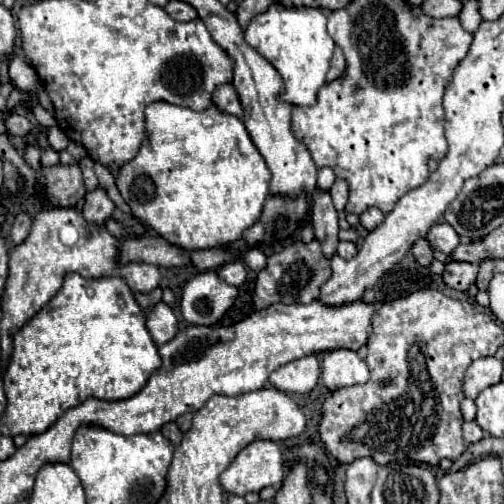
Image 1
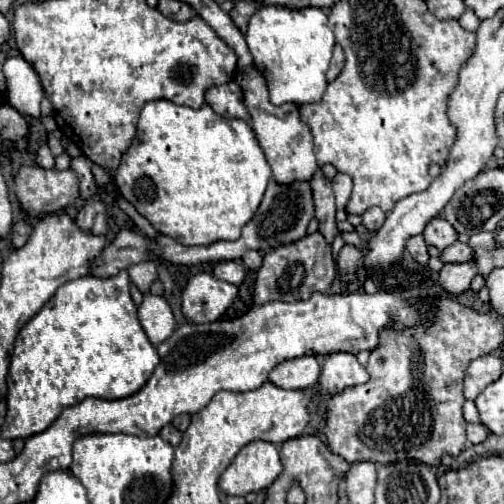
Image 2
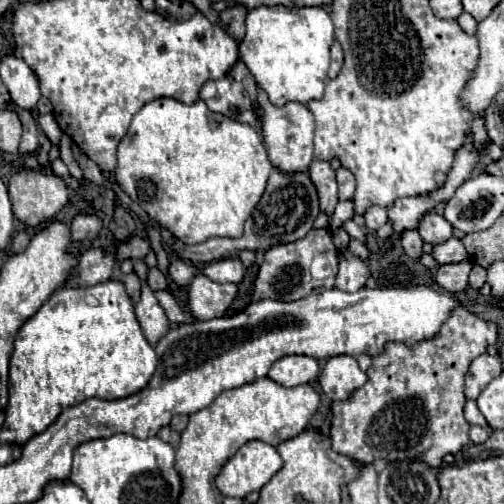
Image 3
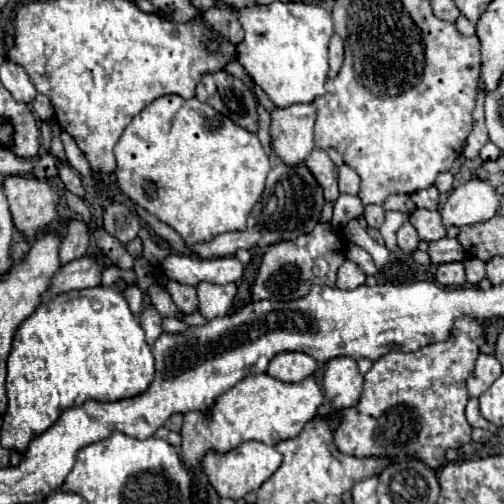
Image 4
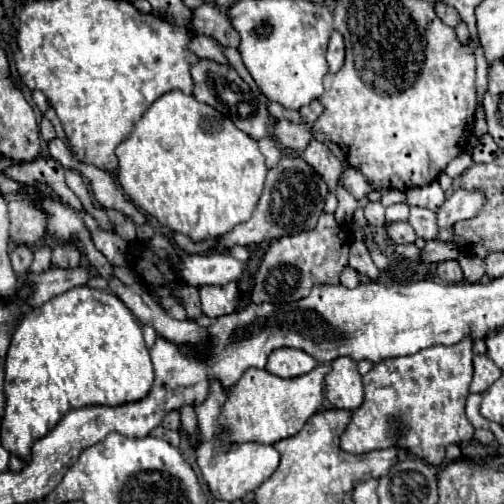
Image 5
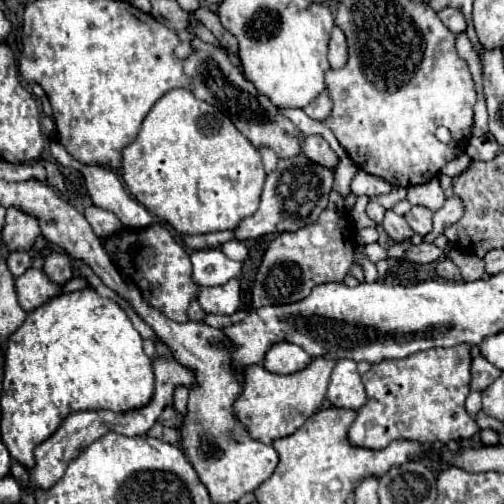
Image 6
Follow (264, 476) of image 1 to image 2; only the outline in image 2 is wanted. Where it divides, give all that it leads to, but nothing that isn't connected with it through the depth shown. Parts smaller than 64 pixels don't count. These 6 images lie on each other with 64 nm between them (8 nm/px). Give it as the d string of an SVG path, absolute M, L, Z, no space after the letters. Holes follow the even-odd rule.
M256 440L256 442L246 444L236 454L236 458L232 460L232 464L222 472L218 484L220 484L220 488L226 494L246 496L248 492L260 492L262 488L268 488L280 474L282 474L282 462L280 462L278 446L274 446L270 442L264 442L264 440Z

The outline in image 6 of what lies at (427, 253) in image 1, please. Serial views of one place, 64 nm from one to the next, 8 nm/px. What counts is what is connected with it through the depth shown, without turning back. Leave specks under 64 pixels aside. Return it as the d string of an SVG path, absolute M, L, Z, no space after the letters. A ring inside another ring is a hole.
M386 212L384 222L382 222L386 234L394 240L394 242L402 242L402 240L410 240L412 238L412 228L408 226L408 222L402 216L396 216L394 212Z

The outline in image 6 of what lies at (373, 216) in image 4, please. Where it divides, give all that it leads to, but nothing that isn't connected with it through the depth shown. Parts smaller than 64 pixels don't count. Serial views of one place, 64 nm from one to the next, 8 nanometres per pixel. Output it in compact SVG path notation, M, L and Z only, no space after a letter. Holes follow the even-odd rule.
M370 200L368 206L366 206L366 214L368 214L368 218L372 218L376 224L382 224L384 212L386 212L386 208L384 208L382 204L378 204L376 200Z

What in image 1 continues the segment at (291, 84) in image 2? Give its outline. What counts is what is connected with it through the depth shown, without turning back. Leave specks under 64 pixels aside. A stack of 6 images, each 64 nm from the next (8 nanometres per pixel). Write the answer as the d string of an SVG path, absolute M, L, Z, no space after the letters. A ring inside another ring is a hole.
M274 4L248 22L244 38L280 72L286 88L282 94L284 102L296 106L316 104L316 92L326 82L328 64L334 52L334 40L326 32L326 16L320 8L286 8Z

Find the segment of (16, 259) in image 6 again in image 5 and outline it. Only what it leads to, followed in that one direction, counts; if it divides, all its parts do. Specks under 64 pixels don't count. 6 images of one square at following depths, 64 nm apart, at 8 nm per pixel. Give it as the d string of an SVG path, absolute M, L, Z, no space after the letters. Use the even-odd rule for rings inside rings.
M18 244L10 252L10 260L12 260L14 272L16 274L24 274L24 272L28 272L30 262L32 262L32 250L26 244Z

